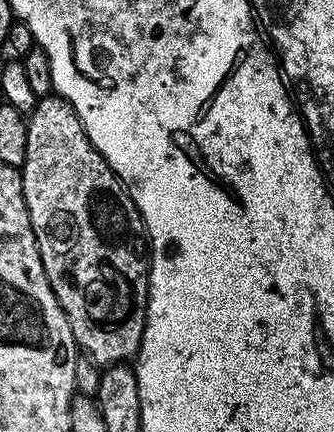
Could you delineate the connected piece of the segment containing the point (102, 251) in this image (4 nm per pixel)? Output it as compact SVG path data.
M50 95L40 98L37 104L33 106L33 112L28 114L27 117L27 155L25 156L25 164L20 166L19 172L23 183L23 195L27 203L27 211L31 215L31 227L35 231L35 239L43 259L43 271L51 283L51 291L55 291L55 299L59 299L59 303L71 323L71 331L77 340L78 350L88 356L98 367L120 365L136 358L145 330L145 312L149 306L151 261L147 256L145 220L141 217L141 212L137 210L136 203L129 196L126 186L121 184L121 180L113 172L113 168L103 160L101 152L93 146L91 139L85 134L83 123L69 101L65 101L62 97L56 95Z

